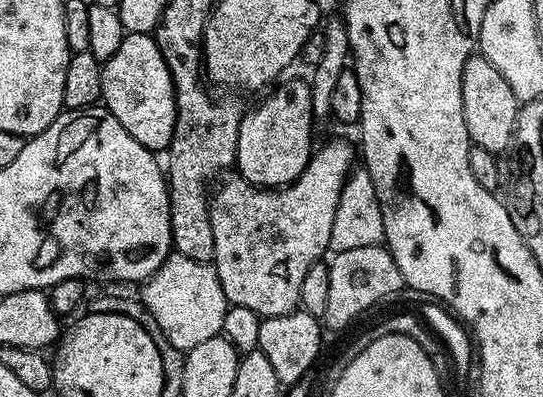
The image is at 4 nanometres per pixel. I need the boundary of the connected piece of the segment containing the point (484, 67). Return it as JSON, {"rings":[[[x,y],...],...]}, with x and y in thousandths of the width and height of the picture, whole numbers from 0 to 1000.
{"rings":[[[867,139],[855,159],[851,267],[867,365],[891,370],[891,380],[912,390],[924,390],[932,373],[941,373],[947,327],[954,322],[958,257],[943,219],[936,219],[936,199],[928,199],[928,189],[921,189],[891,141]]]}

